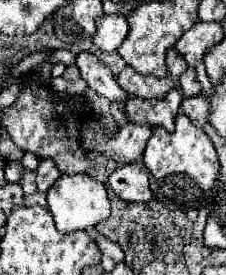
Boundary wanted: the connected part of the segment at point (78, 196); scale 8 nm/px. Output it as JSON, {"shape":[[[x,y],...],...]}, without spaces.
{"shape":[[[61,174],[47,190],[47,206],[55,218],[59,232],[69,234],[75,230],[87,230],[109,216],[109,200],[105,184],[97,182],[89,174]]]}

